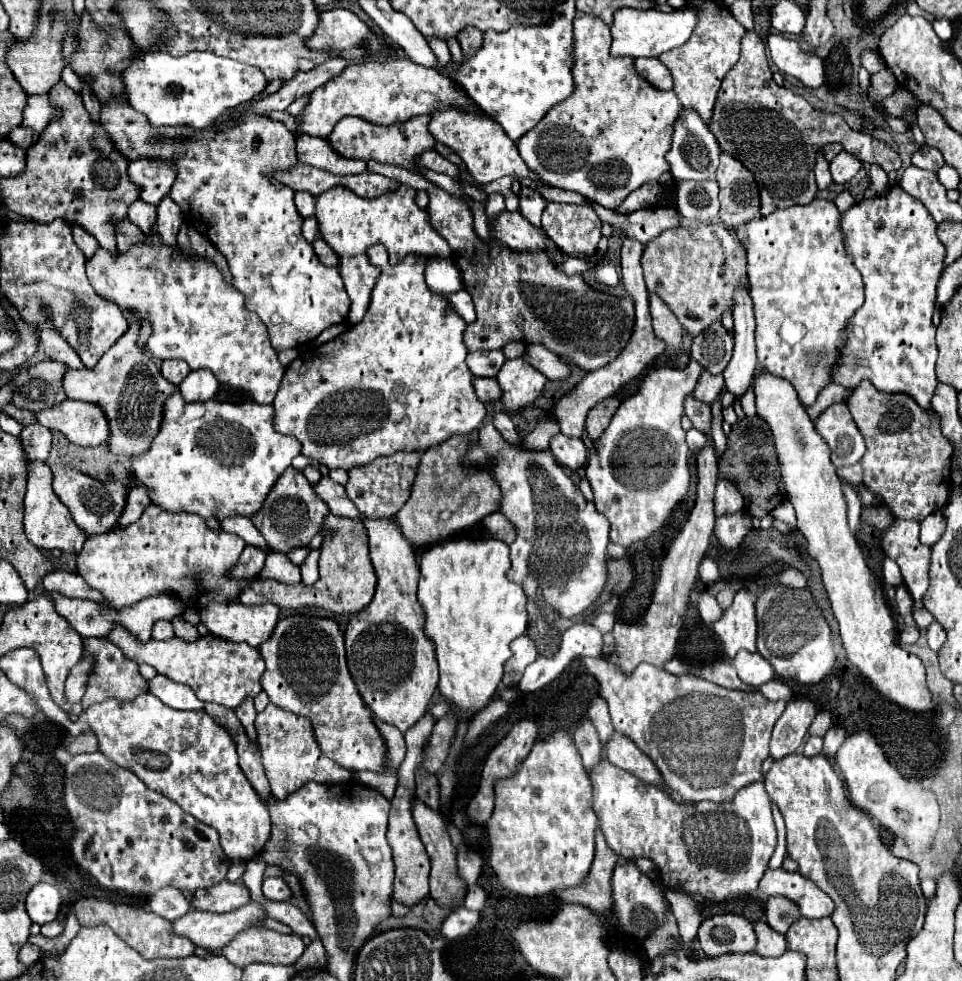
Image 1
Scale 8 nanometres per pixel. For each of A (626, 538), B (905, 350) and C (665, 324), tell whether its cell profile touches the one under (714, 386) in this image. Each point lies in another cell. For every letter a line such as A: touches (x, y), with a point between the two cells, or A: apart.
A: touches (696, 381)
B: apart
C: apart

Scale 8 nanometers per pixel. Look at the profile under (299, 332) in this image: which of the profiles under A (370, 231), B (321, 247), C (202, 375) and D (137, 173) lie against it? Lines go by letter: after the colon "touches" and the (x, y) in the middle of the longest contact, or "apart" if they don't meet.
A: touches (346, 292)
B: touches (319, 259)
C: apart
D: touches (162, 158)

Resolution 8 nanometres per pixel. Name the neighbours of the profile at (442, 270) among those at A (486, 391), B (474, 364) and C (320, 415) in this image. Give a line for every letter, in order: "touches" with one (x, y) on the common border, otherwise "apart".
A: apart
B: apart
C: touches (427, 284)

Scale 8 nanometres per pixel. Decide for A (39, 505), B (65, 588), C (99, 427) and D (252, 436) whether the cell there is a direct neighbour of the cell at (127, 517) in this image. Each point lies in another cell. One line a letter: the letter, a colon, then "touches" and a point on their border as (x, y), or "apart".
A: apart
B: apart
C: apart
D: touches (146, 490)

